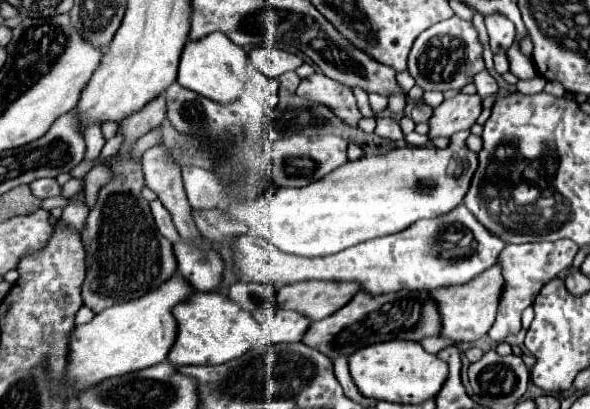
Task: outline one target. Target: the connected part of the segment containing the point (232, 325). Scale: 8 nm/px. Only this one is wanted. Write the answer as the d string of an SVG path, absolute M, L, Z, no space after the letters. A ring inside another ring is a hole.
M194 291L186 301L174 307L174 319L178 323L176 341L168 353L168 361L176 367L182 365L220 365L244 355L264 334L263 322L244 313L240 305L228 301L226 293ZM260 323L260 327L258 327Z

